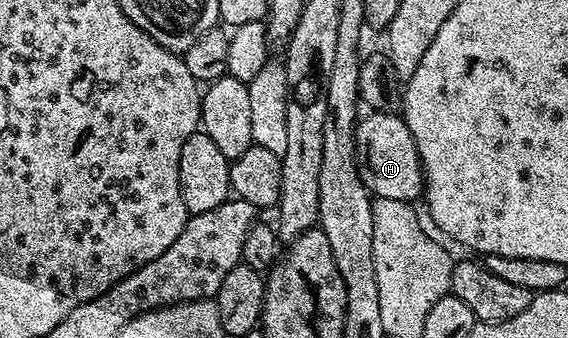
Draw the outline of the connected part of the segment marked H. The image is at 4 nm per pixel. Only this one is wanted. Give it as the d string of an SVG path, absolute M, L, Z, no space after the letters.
M370 112L359 117L354 128L354 148L360 180L374 198L413 203L424 194L422 161L408 124L398 112Z

